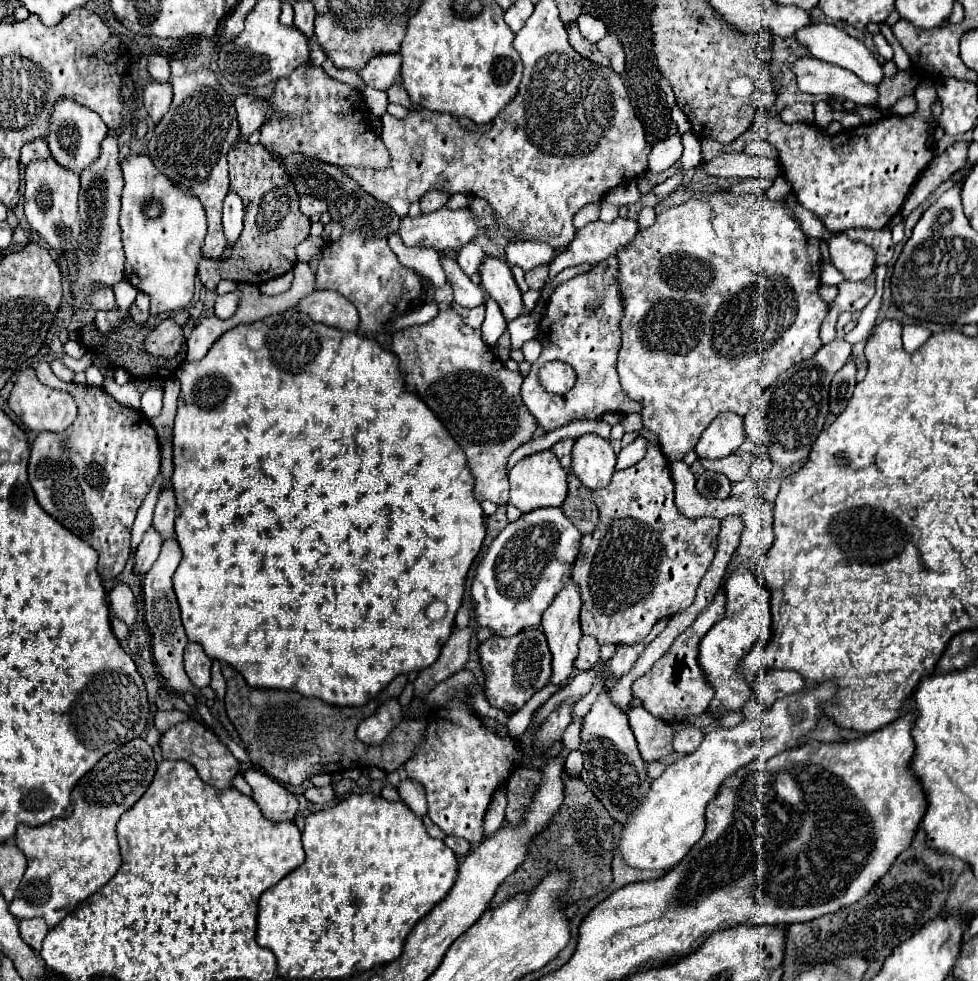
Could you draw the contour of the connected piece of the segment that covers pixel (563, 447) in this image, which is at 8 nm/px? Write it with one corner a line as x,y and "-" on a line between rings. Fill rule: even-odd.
563,439
561,443
555,443
551,447
551,451
557,455
557,459
561,461
563,467
569,467
571,465
571,447
573,447
573,439

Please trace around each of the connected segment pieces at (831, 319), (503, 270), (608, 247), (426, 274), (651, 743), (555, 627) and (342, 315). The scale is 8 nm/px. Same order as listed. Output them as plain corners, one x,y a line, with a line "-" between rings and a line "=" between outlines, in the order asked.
875,273
864,281
844,281
837,289
839,289
837,299
831,303
829,313
827,313
827,317
825,317
823,325
821,325
821,341
823,343
827,343
827,335
831,335
831,333
827,333
827,329
829,331
835,329
837,317
843,311
849,311
849,313
863,311
863,307
871,301
871,297
875,295
=
485,257
479,265
479,275
481,287
499,303
505,319
517,319
523,311
523,301
509,265
497,257
=
617,217
611,223
587,223
585,227
577,229
571,245
561,255
555,255
553,263
549,263
549,279
553,279
565,267
577,267
583,263
597,265
605,261
607,257
615,255
619,247
627,245
637,235
637,231
637,221
629,217
=
397,233
389,235
389,247
397,255
399,263
407,269
413,269
419,277
431,281
435,287
443,287
445,281
445,271
439,263
439,253
435,249
425,249
425,247
407,247
403,245
401,237
=
643,707
629,709
627,717
637,739
637,749
645,763
663,761
673,753
673,731
665,721
649,715
649,711
645,711
=
569,575
569,579
565,581
565,587
559,591
559,595
555,595
553,603
547,607
547,611
543,613
541,619
541,627
543,633
547,637
549,649
553,653
553,677
551,683
565,683
571,675
573,675
573,659
577,657
577,643
581,639
581,627
579,627
579,611
581,611
581,593
579,587
573,579
573,575
=
315,291
305,297
297,309
311,315
315,321
337,327
341,331
357,331
359,327
359,313
355,305
335,291

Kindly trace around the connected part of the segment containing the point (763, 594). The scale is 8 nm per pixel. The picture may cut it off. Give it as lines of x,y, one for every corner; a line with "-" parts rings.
739,567
725,583
725,597
725,617
719,623
715,623
701,639
697,657
707,681
711,683
711,687
715,687
715,695
709,703
707,713
717,719
727,711
739,711
747,703
751,695
751,685
747,683
747,679
743,679
743,675
737,673
737,667
757,641
765,643
771,635
769,591
765,591
765,587
757,581
755,569

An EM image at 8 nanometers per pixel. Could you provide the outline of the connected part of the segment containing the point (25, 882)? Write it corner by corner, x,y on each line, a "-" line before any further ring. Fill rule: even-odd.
133,739
99,759
95,767
79,779
71,795
73,813
69,817
51,819
39,827
17,827
15,843
27,857
27,871
9,905
9,911
17,919
41,917
49,927
55,927
119,871
121,853
115,825
147,791
155,769
157,763
151,745
145,739

